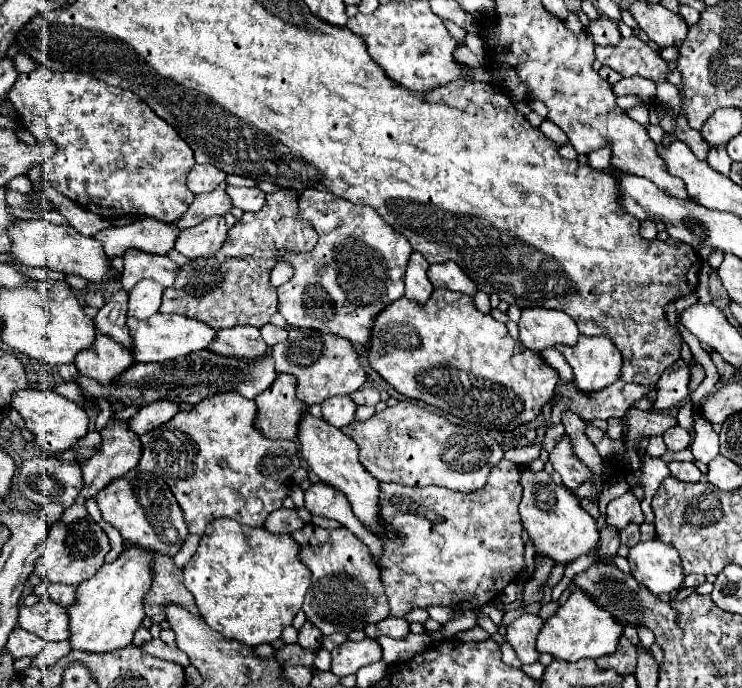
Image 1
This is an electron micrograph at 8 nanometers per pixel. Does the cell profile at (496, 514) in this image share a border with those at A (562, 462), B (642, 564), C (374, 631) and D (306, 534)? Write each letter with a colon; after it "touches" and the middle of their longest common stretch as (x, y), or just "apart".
A: apart
B: apart
C: touches (396, 617)
D: touches (383, 585)

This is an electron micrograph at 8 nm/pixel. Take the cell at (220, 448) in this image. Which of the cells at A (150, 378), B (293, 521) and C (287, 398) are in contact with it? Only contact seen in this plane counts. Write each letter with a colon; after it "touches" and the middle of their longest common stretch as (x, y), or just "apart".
A: touches (225, 391)
B: touches (269, 514)
C: touches (260, 432)

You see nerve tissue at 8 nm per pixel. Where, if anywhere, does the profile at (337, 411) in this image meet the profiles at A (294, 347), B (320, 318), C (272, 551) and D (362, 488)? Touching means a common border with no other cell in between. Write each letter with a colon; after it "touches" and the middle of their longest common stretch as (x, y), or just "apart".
A: touches (336, 395)
B: apart
C: apart
D: touches (329, 423)

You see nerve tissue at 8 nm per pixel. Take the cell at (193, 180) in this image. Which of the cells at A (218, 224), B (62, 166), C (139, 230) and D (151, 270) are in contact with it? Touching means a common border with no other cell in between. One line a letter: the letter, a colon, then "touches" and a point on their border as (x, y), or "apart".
A: apart
B: touches (185, 181)
C: apart
D: apart

